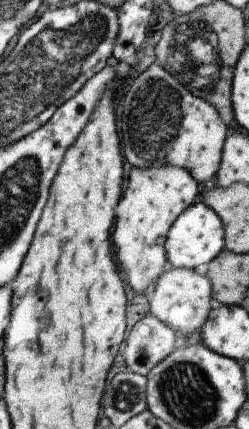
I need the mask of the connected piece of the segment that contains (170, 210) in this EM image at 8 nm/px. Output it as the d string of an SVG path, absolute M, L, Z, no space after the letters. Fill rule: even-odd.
M170 165L145 167L145 169L131 167L127 175L127 193L123 193L123 201L119 201L119 221L115 221L115 249L119 249L119 267L123 269L127 283L137 294L147 292L145 287L149 283L153 283L150 285L153 287L154 281L164 272L163 264L166 261L164 239L167 230L175 218L193 203L197 193L197 183L186 169Z

